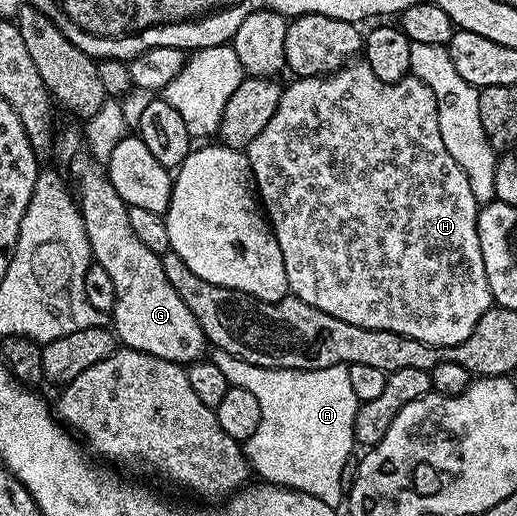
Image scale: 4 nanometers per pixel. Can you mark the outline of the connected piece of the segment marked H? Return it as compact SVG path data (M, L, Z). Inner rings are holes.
M361 59L344 65L342 69L336 69L334 73L329 73L326 77L298 77L290 82L290 85L286 84L282 88L279 107L275 111L275 115L271 115L271 123L267 123L267 127L263 127L263 131L259 131L259 135L255 135L255 139L247 150L249 172L255 186L256 196L263 206L269 228L273 230L275 239L279 243L279 251L283 251L283 267L287 267L289 293L298 297L303 303L307 303L319 311L325 311L327 315L335 315L335 319L343 319L343 323L355 323L355 327L395 331L407 335L411 339L419 339L419 343L427 343L434 347L463 343L463 339L467 339L467 335L471 335L471 331L475 331L475 323L479 323L479 319L483 319L483 315L494 304L494 300L491 295L491 287L487 283L487 271L483 267L483 251L479 247L479 231L477 230L479 206L475 195L471 195L471 183L467 183L467 175L463 171L463 167L459 167L459 163L455 163L455 159L451 159L447 147L443 147L443 135L439 135L437 104L435 103L435 95L431 95L431 87L427 87L427 83L423 83L412 75L395 83L383 83L379 79L375 79L375 71L371 71L371 67Z

